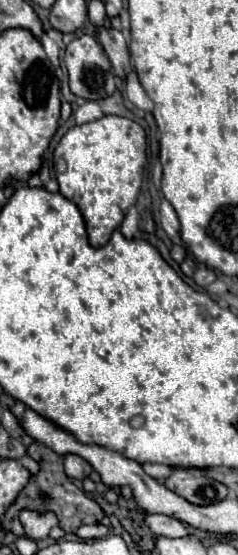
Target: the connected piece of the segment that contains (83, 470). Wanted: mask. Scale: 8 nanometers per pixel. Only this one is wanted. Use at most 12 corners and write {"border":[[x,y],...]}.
{"border":[[77,454],[65,456],[69,478],[87,478],[93,472],[89,462]]}

